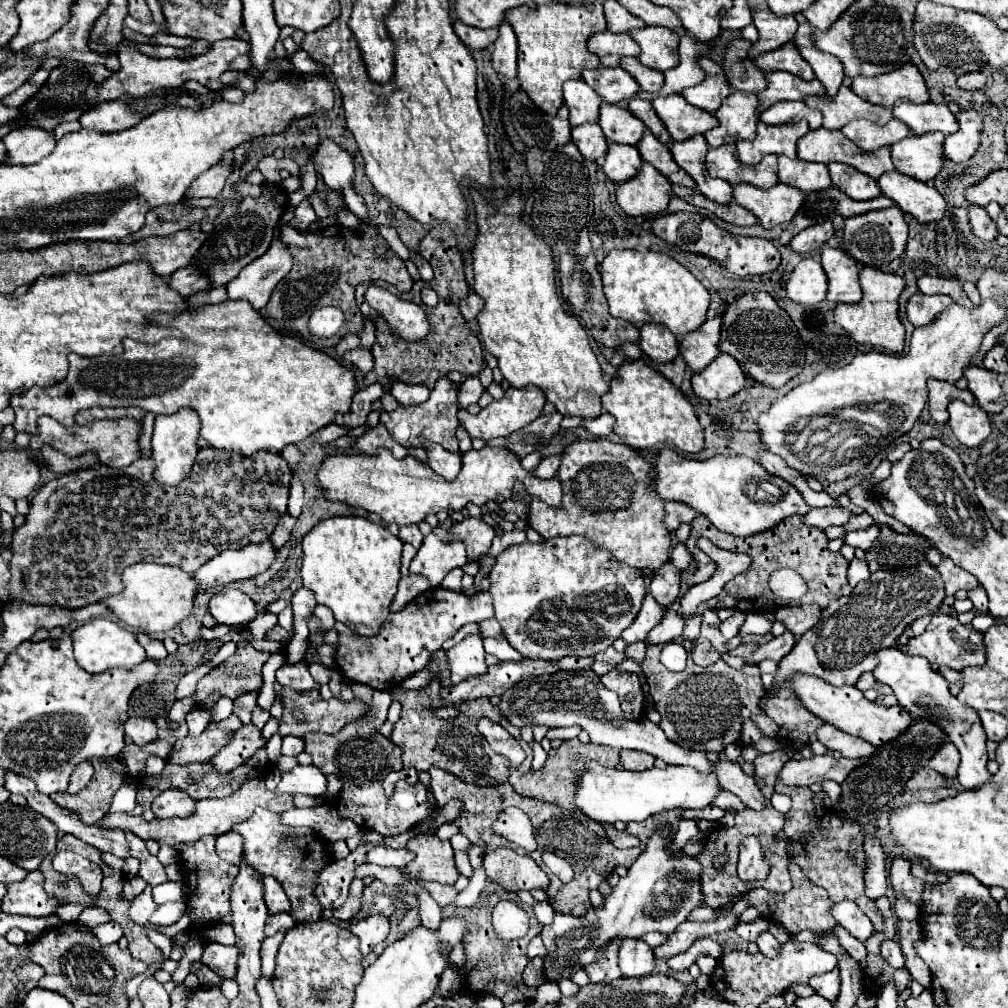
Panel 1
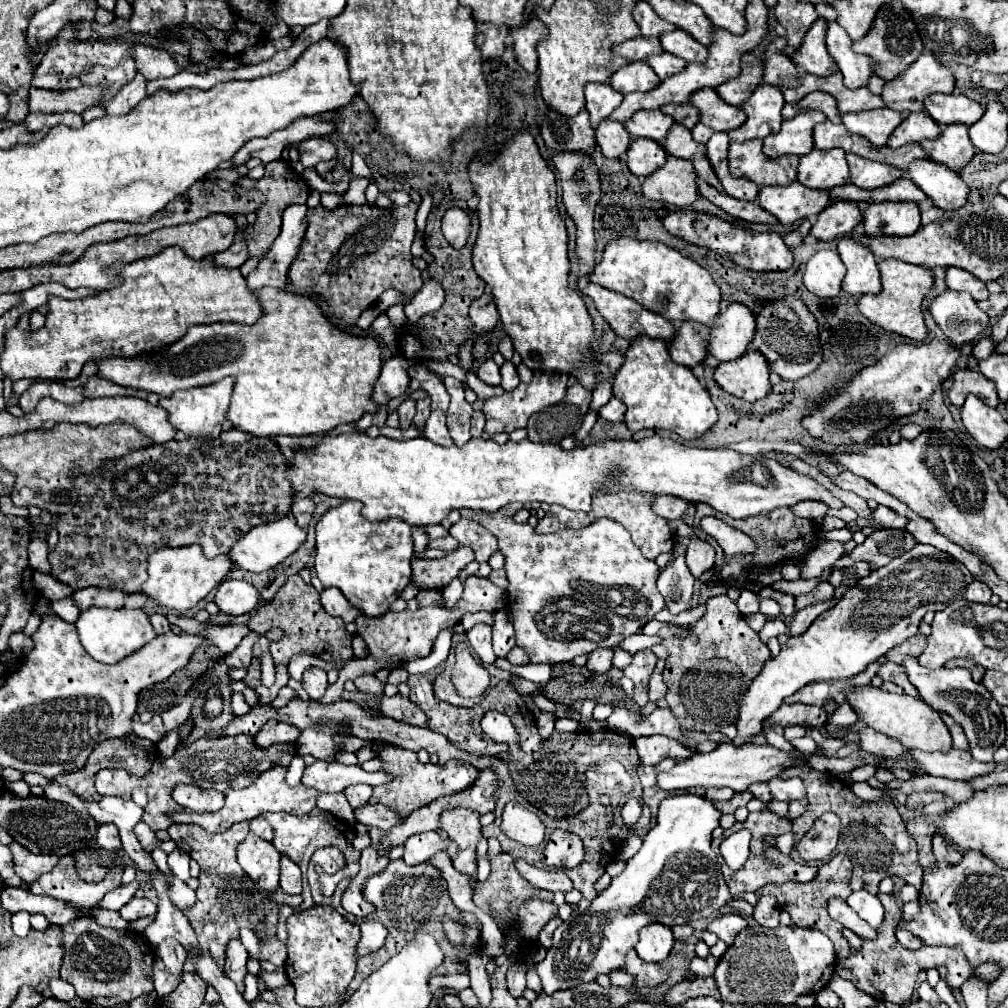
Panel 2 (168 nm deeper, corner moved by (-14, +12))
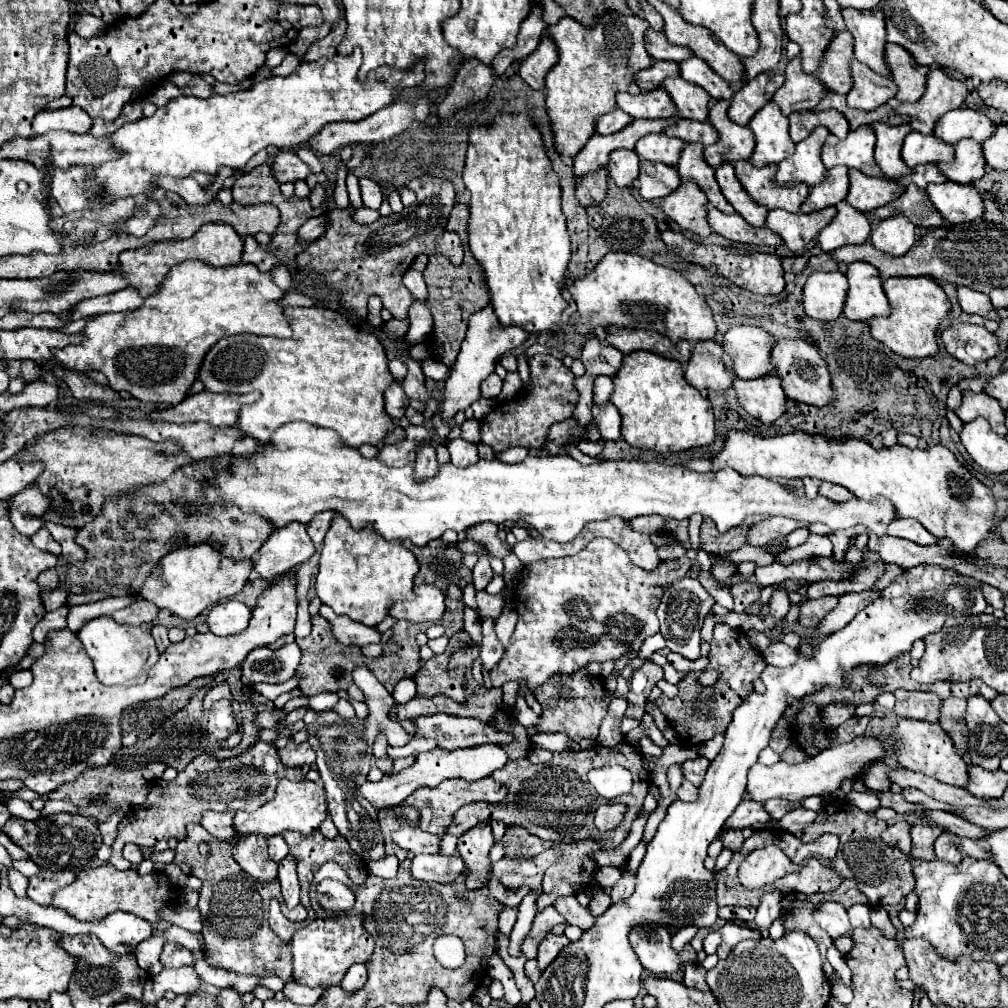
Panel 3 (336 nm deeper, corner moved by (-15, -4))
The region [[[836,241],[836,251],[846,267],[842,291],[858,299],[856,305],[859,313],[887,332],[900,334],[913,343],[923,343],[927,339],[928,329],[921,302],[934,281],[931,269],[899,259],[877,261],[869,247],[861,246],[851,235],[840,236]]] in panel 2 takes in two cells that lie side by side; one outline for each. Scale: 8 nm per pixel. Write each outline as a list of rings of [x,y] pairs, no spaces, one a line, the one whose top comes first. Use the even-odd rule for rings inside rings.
[[[851,235],[840,236],[836,241],[836,251],[846,267],[842,291],[856,298],[881,292],[878,261],[869,247],[861,246]]]
[[[899,259],[878,261],[878,267],[882,290],[877,294],[858,297],[856,305],[859,313],[887,332],[900,334],[913,343],[923,343],[927,339],[928,329],[924,322],[921,302],[934,281],[931,269],[901,262]]]

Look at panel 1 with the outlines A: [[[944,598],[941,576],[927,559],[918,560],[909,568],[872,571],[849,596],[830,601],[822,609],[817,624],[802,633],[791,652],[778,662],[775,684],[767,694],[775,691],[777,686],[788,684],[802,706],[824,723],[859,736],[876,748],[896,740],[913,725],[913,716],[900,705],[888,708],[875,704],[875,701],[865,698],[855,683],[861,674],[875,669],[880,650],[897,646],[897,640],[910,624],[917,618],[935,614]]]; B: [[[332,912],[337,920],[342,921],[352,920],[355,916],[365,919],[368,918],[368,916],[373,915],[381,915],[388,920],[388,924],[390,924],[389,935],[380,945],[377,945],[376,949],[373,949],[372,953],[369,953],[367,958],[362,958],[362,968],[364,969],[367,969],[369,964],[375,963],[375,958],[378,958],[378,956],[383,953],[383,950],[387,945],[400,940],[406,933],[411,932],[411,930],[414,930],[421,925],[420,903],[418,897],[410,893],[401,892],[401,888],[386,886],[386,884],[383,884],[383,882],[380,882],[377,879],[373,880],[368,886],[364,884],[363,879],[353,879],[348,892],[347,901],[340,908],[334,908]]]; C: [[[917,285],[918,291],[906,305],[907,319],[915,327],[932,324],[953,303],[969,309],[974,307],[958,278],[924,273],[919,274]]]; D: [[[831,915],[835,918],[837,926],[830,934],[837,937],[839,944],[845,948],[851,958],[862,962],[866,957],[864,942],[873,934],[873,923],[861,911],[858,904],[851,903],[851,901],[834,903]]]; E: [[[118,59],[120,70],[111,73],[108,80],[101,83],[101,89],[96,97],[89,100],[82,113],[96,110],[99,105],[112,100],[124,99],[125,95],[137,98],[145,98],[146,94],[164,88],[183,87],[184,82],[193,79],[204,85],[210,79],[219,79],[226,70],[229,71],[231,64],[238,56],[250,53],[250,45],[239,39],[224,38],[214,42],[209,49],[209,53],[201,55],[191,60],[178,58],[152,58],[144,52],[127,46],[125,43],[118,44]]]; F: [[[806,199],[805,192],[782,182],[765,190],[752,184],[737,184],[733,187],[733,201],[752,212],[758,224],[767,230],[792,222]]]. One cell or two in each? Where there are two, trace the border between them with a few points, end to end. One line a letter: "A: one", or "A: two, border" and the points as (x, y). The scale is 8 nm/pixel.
A: two, border (786, 683), (796, 674), (808, 674), (815, 675), (833, 685), (854, 685)
B: two, border (365, 885), (360, 895), (359, 915)
C: two, border (918, 291), (927, 295), (946, 294), (954, 302)
D: two, border (837, 925), (844, 927), (863, 943)
E: one
F: one

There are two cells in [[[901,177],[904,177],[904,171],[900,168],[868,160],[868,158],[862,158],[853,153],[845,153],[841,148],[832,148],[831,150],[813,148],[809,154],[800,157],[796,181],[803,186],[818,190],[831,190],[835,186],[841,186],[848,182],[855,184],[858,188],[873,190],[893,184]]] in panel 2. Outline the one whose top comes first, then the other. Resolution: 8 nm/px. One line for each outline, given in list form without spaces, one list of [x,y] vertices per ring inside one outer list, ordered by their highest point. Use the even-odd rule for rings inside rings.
[[[813,148],[809,154],[800,157],[796,181],[818,190],[831,190],[835,186],[848,183],[850,171],[846,153],[841,148],[831,150]]]
[[[846,153],[846,162],[850,171],[849,182],[858,188],[873,190],[893,184],[895,180],[904,177],[904,171],[900,168],[868,160],[853,153]]]

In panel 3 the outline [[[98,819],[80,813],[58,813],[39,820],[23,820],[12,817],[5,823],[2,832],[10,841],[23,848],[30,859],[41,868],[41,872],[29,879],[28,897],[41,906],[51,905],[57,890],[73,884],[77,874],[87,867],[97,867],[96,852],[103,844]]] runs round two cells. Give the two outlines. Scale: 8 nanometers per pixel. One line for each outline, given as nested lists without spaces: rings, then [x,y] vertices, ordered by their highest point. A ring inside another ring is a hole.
[[[58,813],[34,821],[12,817],[1,831],[7,834],[10,841],[23,848],[41,869],[70,870],[77,875],[87,867],[97,867],[99,863],[96,852],[100,850],[103,840],[98,823],[93,816]]]
[[[41,869],[41,872],[29,879],[28,897],[41,906],[51,905],[54,893],[57,890],[73,884],[76,881],[76,873],[70,870],[46,870]]]

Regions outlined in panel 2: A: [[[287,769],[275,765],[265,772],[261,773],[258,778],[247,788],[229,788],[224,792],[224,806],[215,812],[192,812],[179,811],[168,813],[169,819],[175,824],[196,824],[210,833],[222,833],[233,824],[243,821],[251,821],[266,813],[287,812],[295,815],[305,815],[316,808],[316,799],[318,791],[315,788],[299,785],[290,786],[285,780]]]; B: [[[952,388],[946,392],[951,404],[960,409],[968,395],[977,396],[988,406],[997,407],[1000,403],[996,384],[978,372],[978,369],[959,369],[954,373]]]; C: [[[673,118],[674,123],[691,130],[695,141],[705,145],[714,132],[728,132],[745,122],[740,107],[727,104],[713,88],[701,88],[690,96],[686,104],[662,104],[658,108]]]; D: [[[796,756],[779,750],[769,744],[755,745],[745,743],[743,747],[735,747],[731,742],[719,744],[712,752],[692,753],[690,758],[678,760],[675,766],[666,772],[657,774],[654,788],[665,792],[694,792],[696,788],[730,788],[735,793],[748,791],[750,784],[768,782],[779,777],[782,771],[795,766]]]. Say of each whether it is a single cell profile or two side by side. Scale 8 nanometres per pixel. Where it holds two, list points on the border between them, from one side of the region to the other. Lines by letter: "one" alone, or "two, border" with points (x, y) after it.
A: one
B: one
C: two, border (690, 102), (698, 113), (697, 120), (691, 130)
D: one

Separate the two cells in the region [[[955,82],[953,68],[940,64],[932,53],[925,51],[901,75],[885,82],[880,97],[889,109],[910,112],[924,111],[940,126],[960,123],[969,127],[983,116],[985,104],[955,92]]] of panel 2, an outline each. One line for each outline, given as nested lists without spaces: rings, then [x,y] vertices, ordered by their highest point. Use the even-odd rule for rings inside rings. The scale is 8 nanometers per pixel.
[[[925,51],[901,75],[897,76],[894,80],[885,82],[880,97],[889,109],[919,112],[924,111],[924,99],[926,99],[926,96],[936,93],[952,94],[956,89],[955,82],[953,68],[940,64],[932,56],[932,53]]]
[[[958,92],[936,93],[924,99],[924,112],[940,126],[960,123],[969,127],[983,116],[985,104]]]

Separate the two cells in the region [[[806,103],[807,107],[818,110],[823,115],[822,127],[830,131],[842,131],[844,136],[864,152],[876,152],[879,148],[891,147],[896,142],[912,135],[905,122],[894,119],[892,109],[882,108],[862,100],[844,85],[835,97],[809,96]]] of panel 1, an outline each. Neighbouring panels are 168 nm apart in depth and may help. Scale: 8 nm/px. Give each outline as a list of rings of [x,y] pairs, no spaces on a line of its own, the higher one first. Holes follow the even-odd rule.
[[[844,85],[835,97],[809,96],[806,103],[807,107],[823,115],[822,127],[830,131],[842,131],[854,120],[868,120],[884,127],[894,119],[892,109],[862,100]]]
[[[897,119],[889,121],[884,127],[868,120],[854,120],[842,128],[842,133],[864,152],[876,152],[879,148],[891,147],[912,135],[907,124]]]

